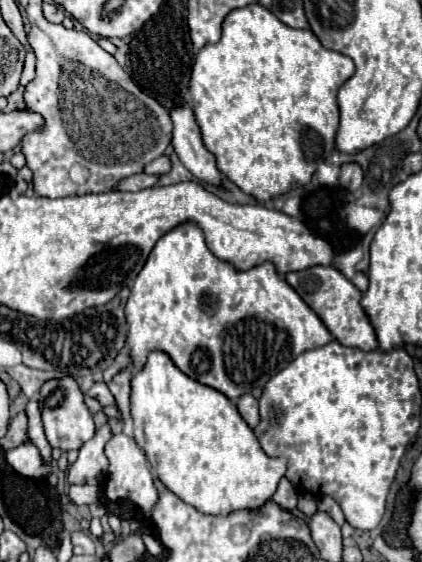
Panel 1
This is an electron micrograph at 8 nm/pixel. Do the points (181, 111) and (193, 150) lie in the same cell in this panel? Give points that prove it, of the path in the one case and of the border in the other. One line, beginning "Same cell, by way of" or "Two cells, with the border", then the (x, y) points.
Same cell, by way of (181, 142)

